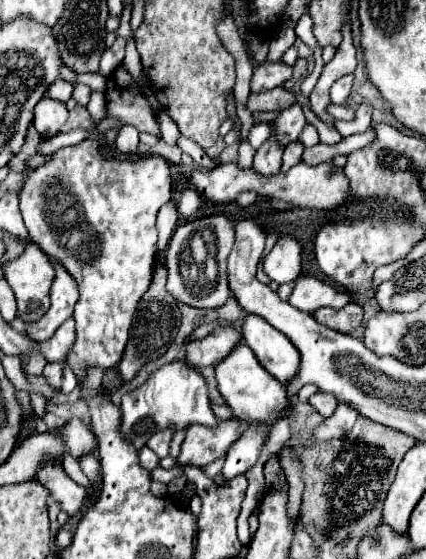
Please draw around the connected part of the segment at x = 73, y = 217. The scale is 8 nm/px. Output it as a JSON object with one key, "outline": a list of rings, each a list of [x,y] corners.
{"outline":[[[86,139],[84,143],[80,145],[74,145],[74,147],[62,147],[58,149],[56,153],[50,155],[50,161],[36,167],[26,179],[24,179],[24,185],[22,185],[22,191],[20,191],[20,213],[24,217],[24,223],[26,223],[26,229],[28,229],[28,235],[30,235],[30,241],[34,241],[36,245],[42,247],[42,251],[46,255],[50,255],[52,259],[60,261],[62,267],[76,279],[78,283],[78,289],[80,289],[80,297],[78,297],[78,303],[74,307],[74,321],[76,321],[76,341],[72,343],[70,351],[68,351],[68,365],[70,369],[74,371],[76,379],[86,379],[88,371],[98,367],[102,371],[110,369],[110,367],[116,367],[122,359],[122,353],[124,353],[124,347],[126,347],[126,341],[128,341],[128,331],[130,331],[130,325],[132,325],[132,317],[136,313],[136,307],[140,303],[140,299],[144,297],[144,293],[148,291],[150,283],[152,283],[152,273],[154,273],[154,265],[156,265],[156,243],[158,243],[158,231],[156,231],[156,213],[158,209],[170,201],[170,169],[168,169],[168,163],[162,159],[162,157],[156,157],[156,155],[150,155],[150,157],[142,157],[142,159],[134,159],[134,161],[124,161],[118,163],[118,161],[108,161],[106,157],[102,157],[100,153],[100,143],[96,139]]]}

